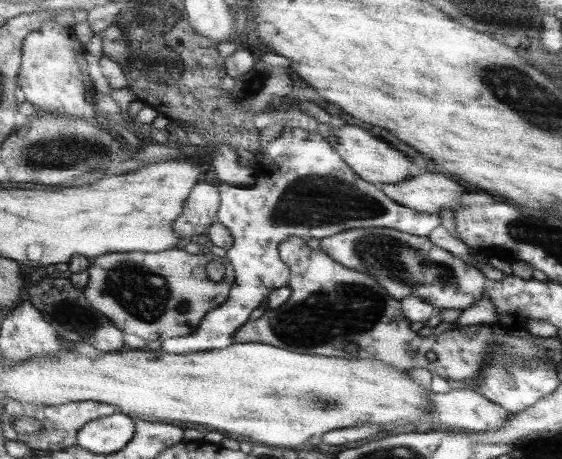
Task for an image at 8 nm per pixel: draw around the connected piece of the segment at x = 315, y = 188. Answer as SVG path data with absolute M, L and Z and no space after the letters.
M284 125L280 136L272 139L263 150L261 168L257 172L257 183L245 188L228 188L227 183L219 183L221 206L217 213L216 223L221 223L233 234L233 248L226 253L236 273L236 280L230 291L229 299L205 316L200 328L185 337L170 337L163 341L163 353L187 354L228 348L234 343L236 335L248 322L251 313L259 307L276 289L288 286L291 269L280 257L280 246L291 238L323 239L361 228L389 228L403 233L417 234L418 237L429 237L440 224L439 214L423 214L389 198L383 190L373 183L365 181L347 165L344 158L317 131Z

